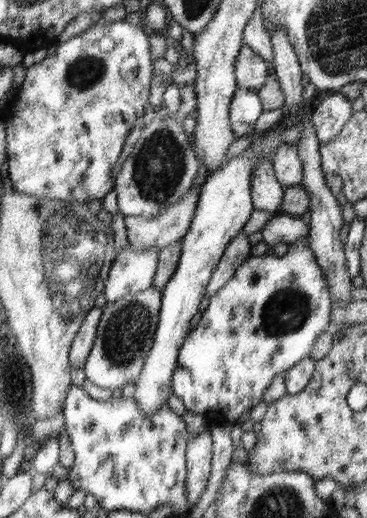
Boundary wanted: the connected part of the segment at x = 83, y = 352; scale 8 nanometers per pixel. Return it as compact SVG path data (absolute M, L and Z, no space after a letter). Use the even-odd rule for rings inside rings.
M93 307L84 317L83 323L73 340L70 358L73 369L81 369L89 360L91 349L98 333L98 325L102 319L102 308Z

